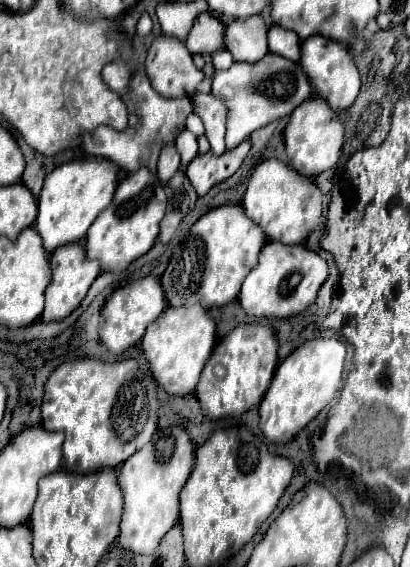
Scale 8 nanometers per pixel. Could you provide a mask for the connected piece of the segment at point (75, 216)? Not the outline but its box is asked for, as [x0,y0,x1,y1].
[39,157,117,253]

